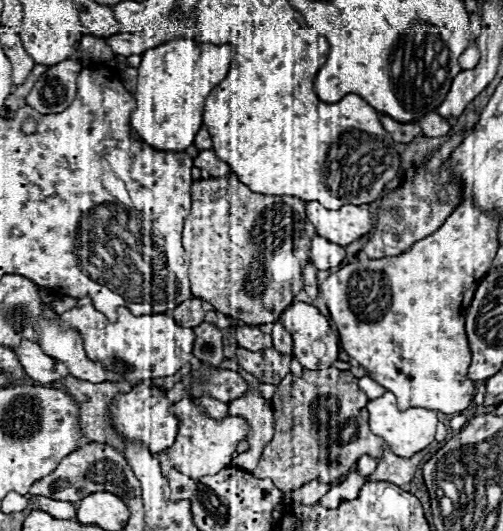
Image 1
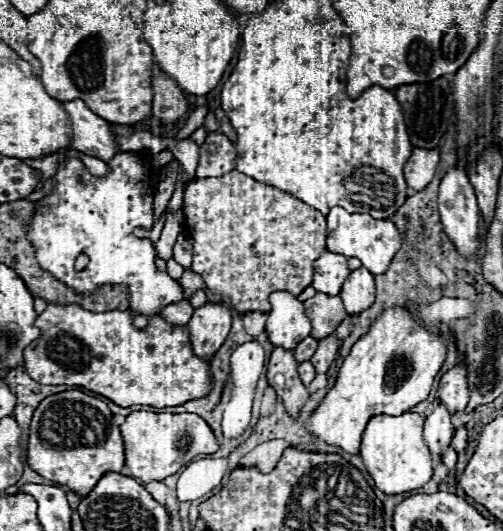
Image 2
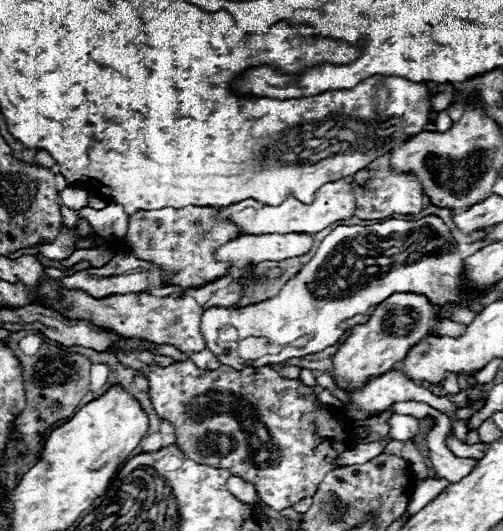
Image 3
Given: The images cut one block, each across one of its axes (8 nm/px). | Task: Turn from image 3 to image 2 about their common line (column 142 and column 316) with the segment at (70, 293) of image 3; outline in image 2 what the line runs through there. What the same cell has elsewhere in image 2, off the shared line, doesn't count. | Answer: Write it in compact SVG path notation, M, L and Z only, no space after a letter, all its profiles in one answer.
M316 294L314 298L304 302L306 316L312 320L312 338L328 338L348 316L342 300L338 296L328 296L328 294Z

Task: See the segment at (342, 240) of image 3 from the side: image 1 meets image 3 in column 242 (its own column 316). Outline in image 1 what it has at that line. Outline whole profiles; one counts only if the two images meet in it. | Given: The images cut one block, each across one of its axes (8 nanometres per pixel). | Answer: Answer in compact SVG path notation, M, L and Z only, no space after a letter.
M294 302L288 306L282 314L282 322L286 330L292 334L294 340L294 358L302 364L302 368L318 370L318 368L330 368L332 362L338 358L338 336L332 332L328 318L320 314L320 310L306 302Z

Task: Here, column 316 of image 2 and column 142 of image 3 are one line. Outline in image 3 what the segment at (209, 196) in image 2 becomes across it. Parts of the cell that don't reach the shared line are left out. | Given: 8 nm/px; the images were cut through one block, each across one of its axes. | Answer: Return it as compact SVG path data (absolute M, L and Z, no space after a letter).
M188 206L184 210L164 208L164 210L140 210L132 214L128 222L128 236L124 240L118 240L118 244L132 250L138 258L162 266L162 272L166 274L170 286L198 288L226 274L228 264L216 262L214 252L228 240L234 240L240 236L242 234L238 226L222 220L216 208Z

